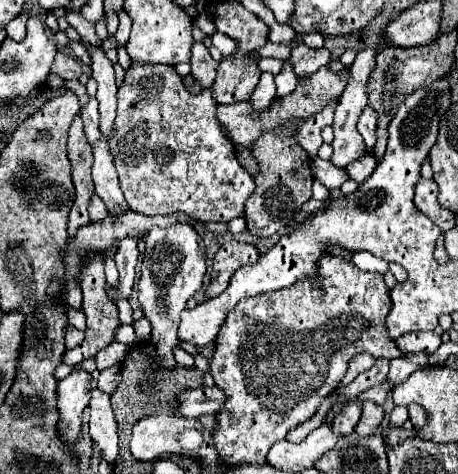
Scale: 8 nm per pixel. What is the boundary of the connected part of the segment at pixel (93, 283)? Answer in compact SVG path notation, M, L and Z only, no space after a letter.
M91 252L91 254L85 256L85 260L81 264L81 272L79 272L81 278L79 280L81 280L81 290L83 290L83 312L87 316L87 328L85 328L85 340L77 348L65 352L65 358L63 358L65 364L73 364L75 366L83 358L95 358L95 354L99 350L103 350L111 342L115 342L115 332L121 326L119 316L117 316L117 306L115 306L115 302L107 294L103 262L105 262L105 256L101 252Z

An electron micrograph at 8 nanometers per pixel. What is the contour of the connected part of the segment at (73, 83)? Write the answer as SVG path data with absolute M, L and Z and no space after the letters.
M67 80L67 82L63 84L63 88L65 88L65 90L71 90L71 92L75 92L75 94L79 96L79 100L81 100L81 106L85 104L85 98L89 98L89 96L87 96L87 90L85 90L85 86L83 86L79 80Z

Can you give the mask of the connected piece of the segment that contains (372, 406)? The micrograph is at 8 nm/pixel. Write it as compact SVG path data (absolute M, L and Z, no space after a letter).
M365 402L361 420L359 420L355 432L361 434L361 436L371 436L373 432L377 432L381 420L383 420L383 408L375 402Z

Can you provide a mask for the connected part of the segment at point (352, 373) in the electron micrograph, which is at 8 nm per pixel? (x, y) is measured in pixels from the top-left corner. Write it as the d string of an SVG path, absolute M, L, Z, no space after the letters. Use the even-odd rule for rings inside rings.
M361 352L361 354L353 356L353 360L349 360L349 370L347 370L347 374L343 376L341 384L347 384L349 380L355 380L355 378L357 378L357 374L361 374L361 372L369 370L373 364L375 364L375 358L373 358L373 356L369 356L367 352Z

